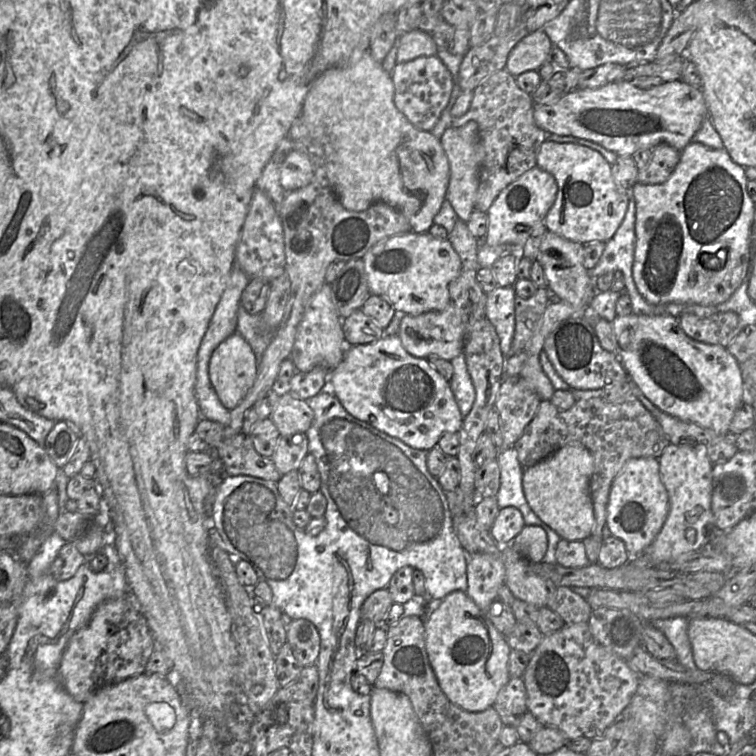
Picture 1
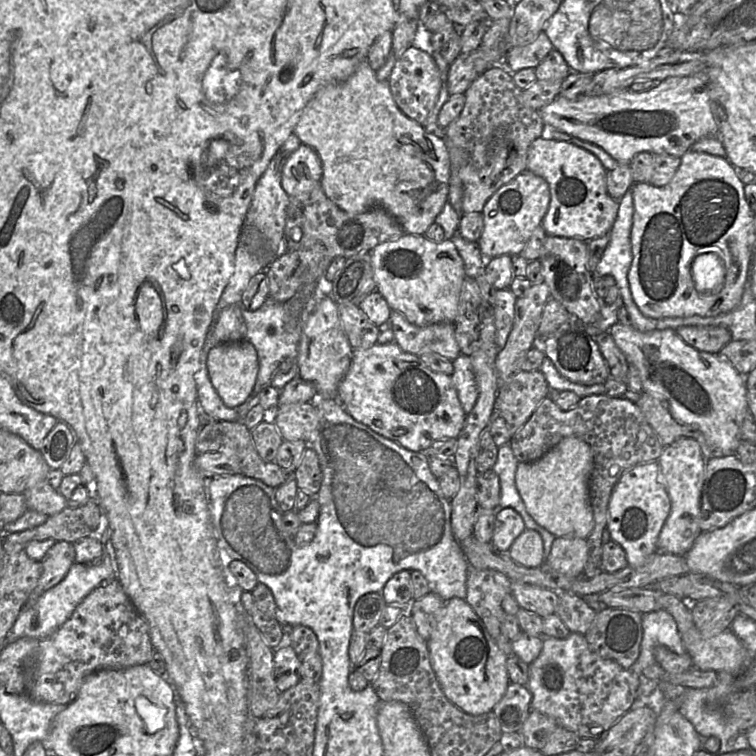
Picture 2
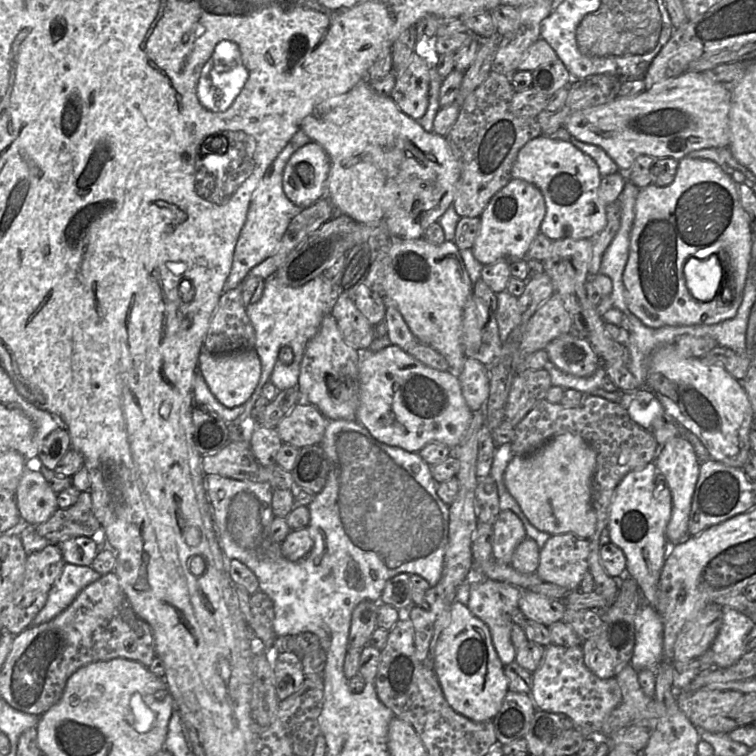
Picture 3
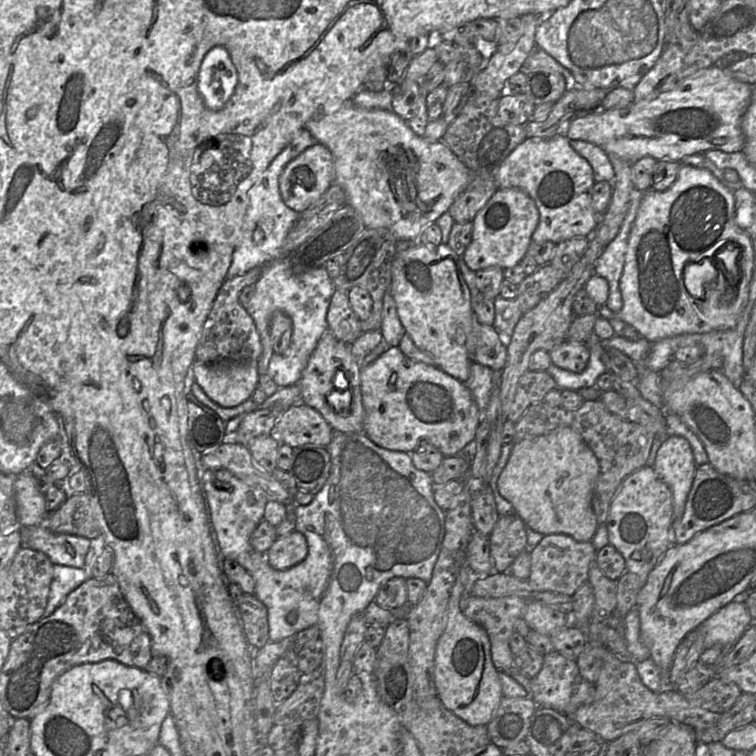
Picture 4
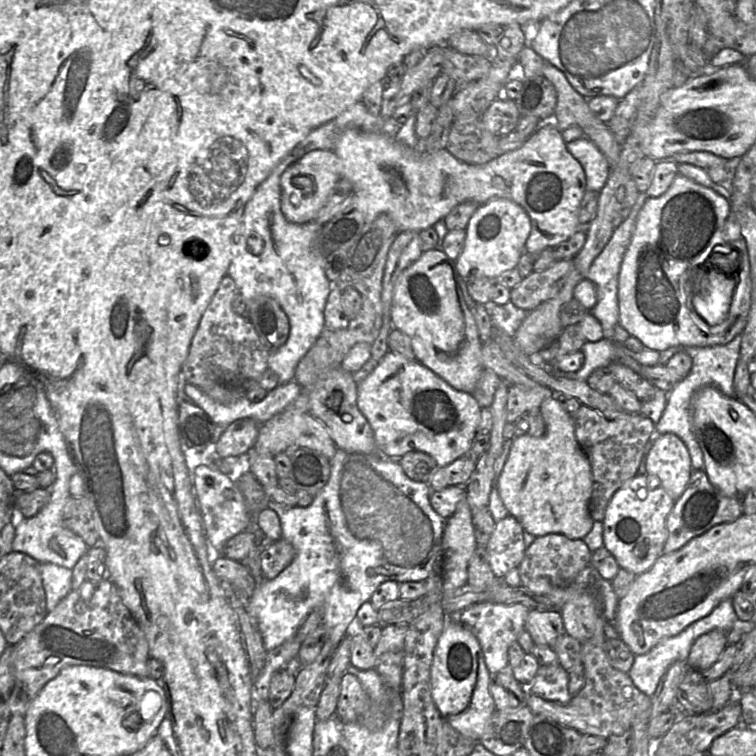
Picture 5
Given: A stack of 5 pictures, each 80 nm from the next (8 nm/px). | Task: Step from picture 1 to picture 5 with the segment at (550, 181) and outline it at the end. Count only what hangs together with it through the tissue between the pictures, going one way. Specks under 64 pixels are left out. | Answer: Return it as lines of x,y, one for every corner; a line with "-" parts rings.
497,198
481,205
470,218
466,228
464,248
456,259
456,267
465,280
487,277
496,280
505,271
516,268
531,232
531,220
519,204

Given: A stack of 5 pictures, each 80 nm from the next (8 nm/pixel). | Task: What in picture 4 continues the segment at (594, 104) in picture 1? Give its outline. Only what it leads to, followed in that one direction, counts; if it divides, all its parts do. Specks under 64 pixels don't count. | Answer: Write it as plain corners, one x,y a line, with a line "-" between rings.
713,65
697,71
680,81
671,90
654,97
632,102
621,109
593,111
585,117
576,118
569,123
566,137
569,140
593,143
605,153
613,153
629,164
646,156
656,160
680,162
685,156
705,153
708,150
740,152
744,146
741,121
750,103
751,89
752,85
734,79
723,66

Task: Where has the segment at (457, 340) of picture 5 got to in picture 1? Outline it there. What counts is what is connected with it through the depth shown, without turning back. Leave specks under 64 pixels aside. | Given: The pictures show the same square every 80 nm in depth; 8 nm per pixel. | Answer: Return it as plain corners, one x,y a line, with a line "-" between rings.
408,231
374,245
364,256
371,295
385,298
396,311
417,316
442,311
451,302
449,285
462,271
459,255
448,239
437,239
428,232

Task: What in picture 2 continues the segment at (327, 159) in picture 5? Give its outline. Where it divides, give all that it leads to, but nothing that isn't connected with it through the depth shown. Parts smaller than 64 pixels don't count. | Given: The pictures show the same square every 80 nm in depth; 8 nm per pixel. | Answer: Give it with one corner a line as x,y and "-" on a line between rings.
301,144
283,167
282,187
289,197
307,195
320,185
322,175
322,161
316,150

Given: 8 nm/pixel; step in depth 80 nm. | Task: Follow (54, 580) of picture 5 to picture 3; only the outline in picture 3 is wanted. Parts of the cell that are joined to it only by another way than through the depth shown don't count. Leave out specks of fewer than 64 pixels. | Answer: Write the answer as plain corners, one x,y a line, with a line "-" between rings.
65,564
60,576
51,587
46,603
30,626
49,622
63,612
89,584
102,575
91,566

